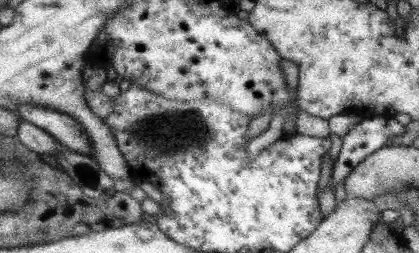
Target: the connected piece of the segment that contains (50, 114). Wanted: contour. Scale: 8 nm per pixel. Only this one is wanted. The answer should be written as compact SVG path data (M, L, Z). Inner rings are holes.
M18 105L16 112L26 122L35 124L52 135L62 146L85 155L93 156L92 142L83 126L68 113L48 107Z

